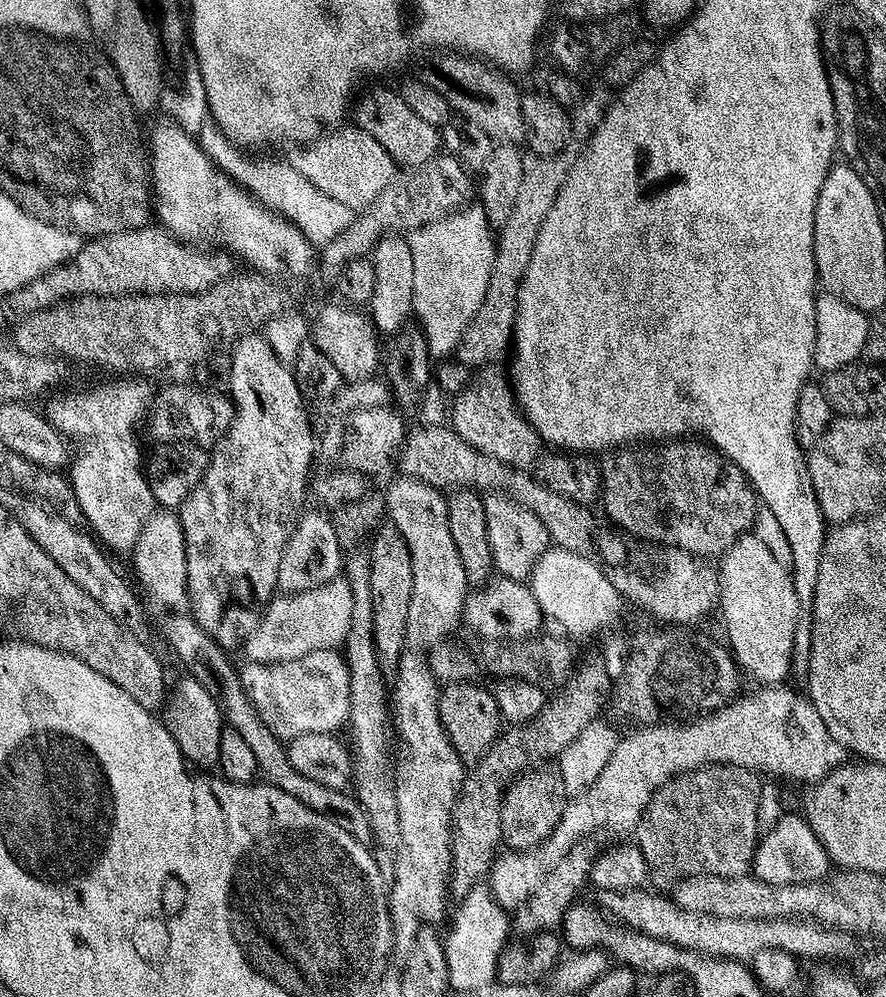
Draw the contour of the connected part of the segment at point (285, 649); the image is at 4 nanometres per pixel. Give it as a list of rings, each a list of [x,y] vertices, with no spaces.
[[[344,578],[331,580],[318,590],[297,596],[281,595],[268,605],[255,634],[248,637],[247,659],[253,664],[282,664],[306,658],[315,652],[339,649],[348,636],[353,610],[354,594]]]

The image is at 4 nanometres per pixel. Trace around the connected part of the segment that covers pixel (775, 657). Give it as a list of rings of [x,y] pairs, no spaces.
[[[751,532],[726,552],[718,566],[718,610],[736,664],[762,686],[778,686],[791,677],[794,631],[800,603],[791,571],[781,567],[767,546]]]

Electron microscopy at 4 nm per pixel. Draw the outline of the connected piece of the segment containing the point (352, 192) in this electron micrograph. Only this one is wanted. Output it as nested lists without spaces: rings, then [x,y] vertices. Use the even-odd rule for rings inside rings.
[[[355,126],[329,131],[305,143],[299,151],[296,157],[291,157],[292,167],[327,197],[342,202],[353,214],[364,212],[374,202],[378,202],[380,195],[398,175],[398,166],[390,154],[386,154],[386,150],[382,150],[382,146],[378,146],[370,134]]]

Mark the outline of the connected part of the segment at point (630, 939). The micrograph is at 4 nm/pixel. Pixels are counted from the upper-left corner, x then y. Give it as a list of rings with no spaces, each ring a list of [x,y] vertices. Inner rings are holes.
[[[573,906],[568,909],[568,914],[562,925],[562,936],[566,941],[567,947],[572,950],[608,950],[611,955],[616,956],[617,961],[623,962],[633,970],[640,968],[660,968],[664,970],[684,970],[690,960],[689,953],[683,948],[675,948],[672,944],[664,944],[660,940],[655,940],[649,936],[644,936],[641,932],[631,930],[620,930],[620,933],[612,940],[613,925],[606,919],[603,911],[592,908],[580,908]],[[612,927],[612,928],[611,928]],[[612,944],[612,948],[610,947]],[[616,955],[616,956],[615,956]]]

